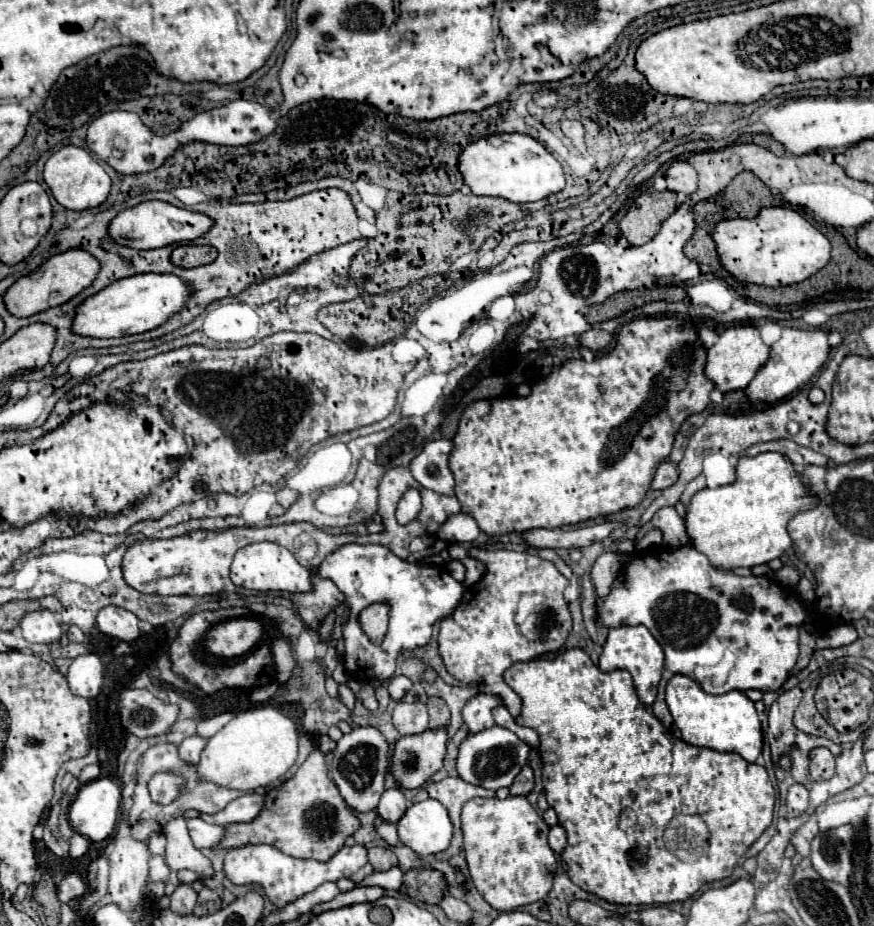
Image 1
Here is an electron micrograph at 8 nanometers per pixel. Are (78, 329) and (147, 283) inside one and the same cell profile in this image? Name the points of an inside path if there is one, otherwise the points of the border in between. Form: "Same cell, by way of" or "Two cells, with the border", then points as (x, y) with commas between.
Same cell, by way of (102, 327), (153, 290)

